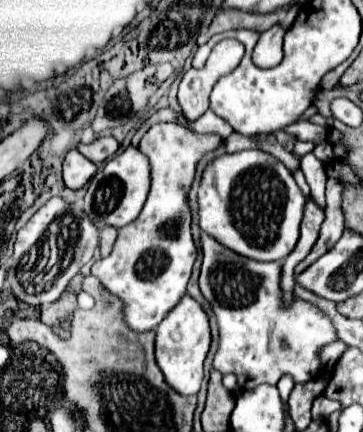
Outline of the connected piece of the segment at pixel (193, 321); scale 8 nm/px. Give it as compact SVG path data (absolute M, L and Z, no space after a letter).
M184 296L156 328L156 364L160 366L164 380L172 386L172 390L184 396L198 394L204 376L202 362L208 354L208 348L210 348L208 316L194 298Z

